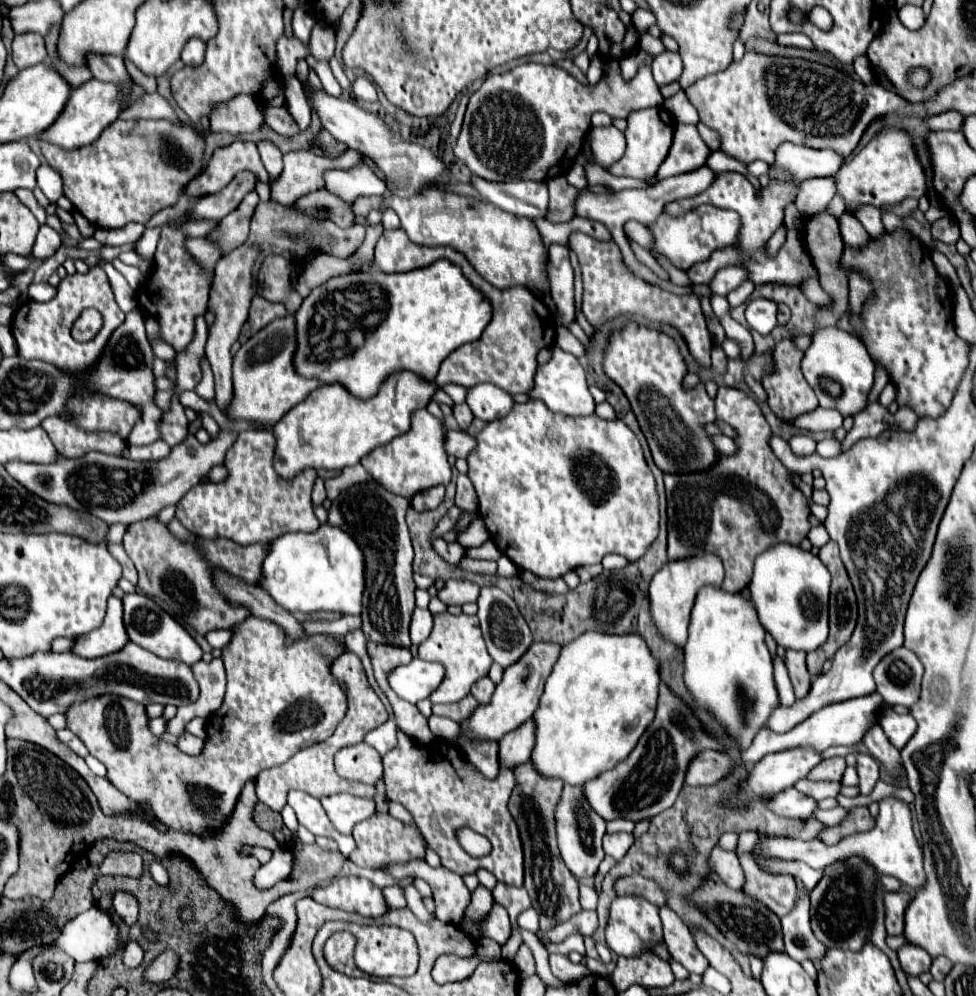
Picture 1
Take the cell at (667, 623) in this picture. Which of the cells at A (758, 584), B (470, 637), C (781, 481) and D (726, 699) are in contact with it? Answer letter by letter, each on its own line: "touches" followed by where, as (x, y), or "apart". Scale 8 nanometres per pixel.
A: apart
B: apart
C: touches (703, 554)
D: touches (693, 606)

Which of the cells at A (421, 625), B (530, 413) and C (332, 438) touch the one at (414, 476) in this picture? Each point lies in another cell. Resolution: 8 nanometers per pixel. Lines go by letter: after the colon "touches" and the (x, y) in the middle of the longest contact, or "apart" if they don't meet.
A: apart
B: apart
C: touches (395, 436)

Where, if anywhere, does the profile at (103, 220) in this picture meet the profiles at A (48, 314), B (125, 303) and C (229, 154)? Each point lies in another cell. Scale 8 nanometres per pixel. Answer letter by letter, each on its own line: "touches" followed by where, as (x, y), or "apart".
A: apart
B: apart
C: touches (194, 179)

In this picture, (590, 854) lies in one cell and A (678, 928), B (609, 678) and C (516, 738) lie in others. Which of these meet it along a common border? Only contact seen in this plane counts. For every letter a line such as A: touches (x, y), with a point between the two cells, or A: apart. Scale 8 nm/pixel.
A: apart
B: touches (573, 784)
C: apart

